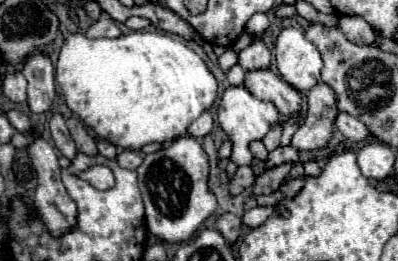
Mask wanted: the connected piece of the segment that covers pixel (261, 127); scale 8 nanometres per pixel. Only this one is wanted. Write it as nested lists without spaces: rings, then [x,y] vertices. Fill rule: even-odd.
[[[230,86],[224,96],[222,96],[222,102],[220,102],[220,108],[218,108],[218,122],[222,126],[222,130],[228,134],[228,138],[232,140],[232,162],[236,166],[248,166],[254,156],[248,148],[248,144],[252,140],[262,140],[264,134],[270,130],[270,126],[274,122],[280,120],[280,112],[276,110],[276,106],[272,102],[262,102],[258,100],[254,94],[250,94],[244,86]]]

